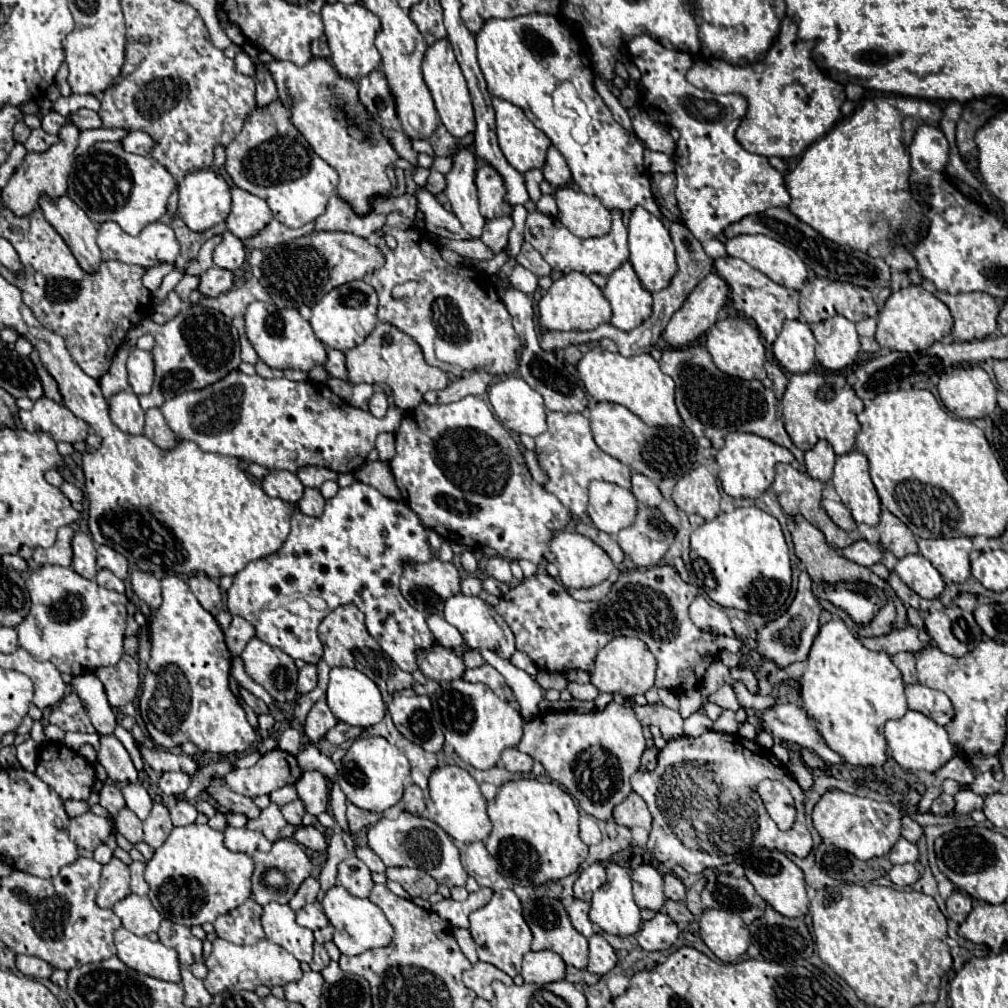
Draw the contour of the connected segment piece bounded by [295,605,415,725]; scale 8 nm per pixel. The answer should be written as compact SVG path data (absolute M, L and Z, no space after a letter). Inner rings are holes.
M341 605L335 611L331 611L319 625L319 639L325 647L325 653L321 657L321 661L317 663L317 671L319 671L319 685L317 689L313 689L307 695L299 695L297 697L297 707L295 707L295 717L297 721L303 725L305 717L309 713L309 709L323 699L325 691L327 691L327 683L329 683L329 671L333 665L345 665L345 667L353 667L363 671L365 675L369 675L369 679L373 679L377 683L377 687L385 685L387 691L395 693L395 691L403 691L403 689L411 689L415 679L411 677L411 673L401 671L397 667L397 663L393 663L393 659L389 659L389 655L385 655L379 647L379 643L369 635L367 627L365 627L365 615L355 607L355 605Z

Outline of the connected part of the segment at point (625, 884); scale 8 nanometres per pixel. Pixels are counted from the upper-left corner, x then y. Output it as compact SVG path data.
M607 865L607 881L593 893L589 919L611 935L635 935L641 925L631 893L631 875L621 865Z

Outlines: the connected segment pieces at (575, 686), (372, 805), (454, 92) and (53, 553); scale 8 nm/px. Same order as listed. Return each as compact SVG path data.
M569 681L567 689L569 689L569 693L571 693L575 699L581 699L581 701L593 701L593 699L599 695L597 687L593 687L591 683L579 685L579 683L575 683L575 681Z
M359 737L353 741L347 755L343 757L343 767L339 769L339 785L347 801L357 805L359 809L383 813L385 809L401 801L409 771L407 757L385 737Z
M445 39L437 41L435 45L431 45L427 49L425 59L423 59L423 77L425 77L425 83L431 91L431 95L433 95L435 109L437 109L439 119L445 125L445 129L455 139L461 139L461 137L473 133L475 131L475 117L473 117L473 105L471 105L469 89L467 89L465 77L459 69L459 63L455 61L455 55L453 55L449 41L445 41Z
M61 527L57 531L57 541L55 541L53 547L35 547L33 549L33 561L35 563L53 563L53 565L71 567L71 563L73 563L71 539L73 539L73 529Z

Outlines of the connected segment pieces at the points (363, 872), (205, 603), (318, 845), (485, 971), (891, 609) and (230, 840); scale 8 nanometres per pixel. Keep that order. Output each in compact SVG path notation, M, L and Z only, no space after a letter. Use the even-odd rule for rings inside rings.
M349 855L345 861L339 863L337 881L355 897L369 897L369 891L373 887L371 871L355 855Z
M197 573L189 577L189 587L203 609L207 609L213 617L217 617L223 611L223 597L215 581L211 581L205 573Z
M297 827L297 831L293 833L293 839L297 843L305 845L311 851L323 851L323 849L327 849L323 833L319 829L315 829L315 827Z
M483 961L475 963L469 971L463 973L463 983L465 983L469 989L473 989L473 991L477 993L477 997L483 997L483 999L487 999L487 1001L493 1001L491 983L493 983L495 979L499 979L499 981L505 983L505 985L513 985L513 979L511 979L507 973L499 971L499 969L497 969L495 965L491 965L491 963L483 963Z
M889 599L887 601L887 605L885 607L881 607L879 609L879 613L873 617L873 621L869 623L869 625L865 625L865 627L859 627L857 623L853 623L841 609L837 609L837 607L833 607L831 603L827 603L827 601L823 601L825 605L825 609L827 611L831 611L835 617L839 617L855 635L861 635L861 637L881 637L881 635L887 635L889 631L893 631L893 629L897 629L899 627L899 623L897 623L897 611L895 611L895 603Z
M227 827L223 833L225 833L225 847L229 851L241 851L241 853L253 855L253 851L257 849L263 849L263 851L271 849L271 843L257 831Z

